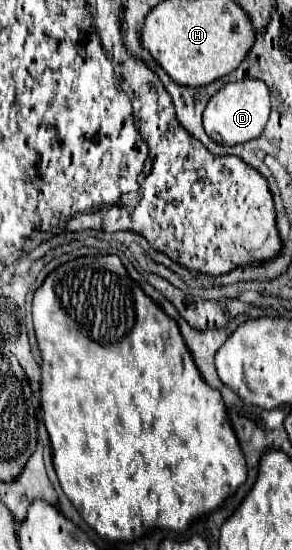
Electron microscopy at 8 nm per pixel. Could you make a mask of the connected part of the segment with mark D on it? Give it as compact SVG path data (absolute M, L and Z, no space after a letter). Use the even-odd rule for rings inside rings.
M243 79L221 87L207 103L203 113L203 127L207 135L219 145L237 145L259 137L269 119L269 89L259 79Z

